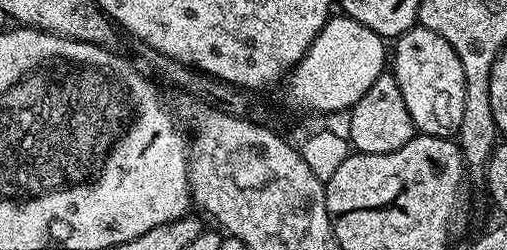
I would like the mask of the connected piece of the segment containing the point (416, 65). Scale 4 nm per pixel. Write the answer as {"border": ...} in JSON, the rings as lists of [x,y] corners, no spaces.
{"border":[[[420,26],[408,28],[401,36],[396,37],[391,48],[391,75],[399,84],[403,94],[403,102],[407,104],[407,114],[411,114],[411,122],[418,133],[426,136],[452,137],[459,130],[459,122],[463,122],[463,102],[465,101],[465,79],[463,66],[459,62],[459,54],[451,50],[451,46],[435,30],[427,30]]]}

